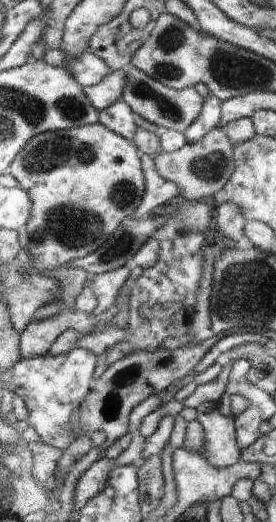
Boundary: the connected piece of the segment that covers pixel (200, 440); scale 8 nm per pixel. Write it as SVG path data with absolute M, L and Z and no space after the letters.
M213 401L203 402L196 410L197 420L188 422L184 446L198 451L216 468L238 463L241 450L235 441L232 417L223 417Z

